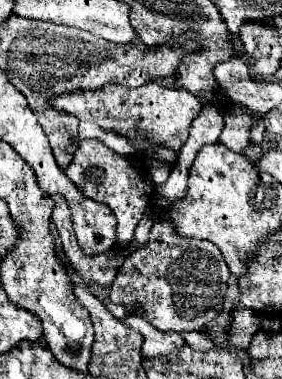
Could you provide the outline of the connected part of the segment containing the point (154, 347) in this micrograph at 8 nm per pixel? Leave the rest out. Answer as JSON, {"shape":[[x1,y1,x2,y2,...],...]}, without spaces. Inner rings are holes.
{"shape":[[127,315,123,319,123,323,129,329,141,333,141,337,143,337,141,355,145,359,153,359,157,355,167,355,167,353,173,353,179,347,185,347,187,345,181,333,159,333,159,331,155,331,155,327,151,323,147,323,139,315]]}

